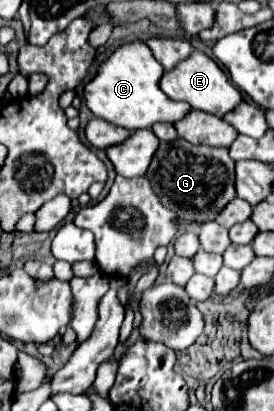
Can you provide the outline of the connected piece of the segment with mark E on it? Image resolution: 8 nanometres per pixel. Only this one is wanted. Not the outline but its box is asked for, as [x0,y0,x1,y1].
[161,52,243,118]

